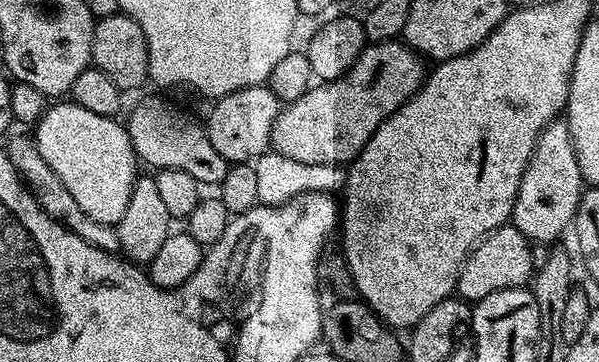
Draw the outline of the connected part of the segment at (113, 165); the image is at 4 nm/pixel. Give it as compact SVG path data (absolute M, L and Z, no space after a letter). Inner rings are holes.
M65 102L57 106L56 112L45 111L44 115L35 121L34 128L40 131L36 143L38 154L42 154L42 158L50 162L50 170L54 170L54 174L58 174L62 182L66 182L66 190L74 194L74 202L78 202L78 206L82 206L82 210L86 210L86 214L94 218L94 222L115 226L120 216L126 214L128 191L135 186L138 175L138 157L130 150L127 135L122 134L121 129L119 132L118 129L112 128L112 124L113 121L102 114L82 112L76 104Z

